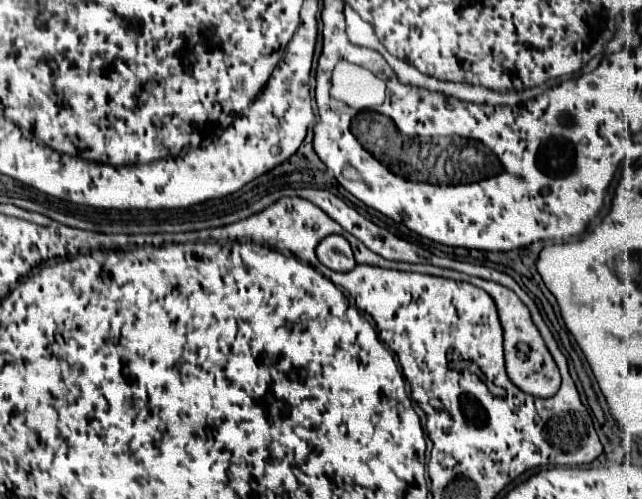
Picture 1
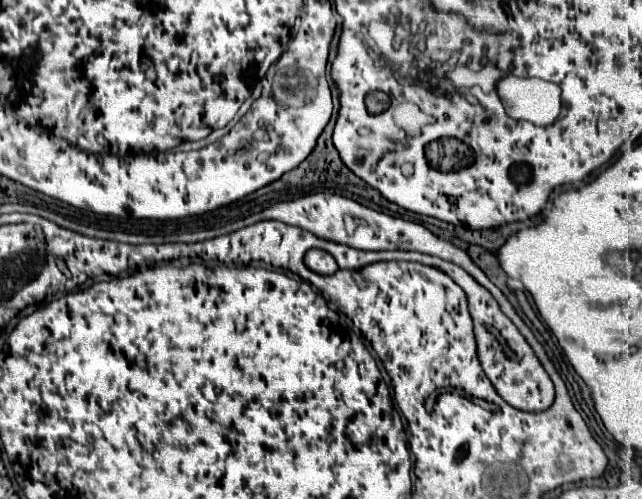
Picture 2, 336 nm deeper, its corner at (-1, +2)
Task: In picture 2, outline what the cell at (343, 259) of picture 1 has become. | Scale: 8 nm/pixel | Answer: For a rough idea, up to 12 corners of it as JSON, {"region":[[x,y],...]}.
{"region":[[310,249],[304,261],[314,273],[332,275],[338,265],[332,255]]}

